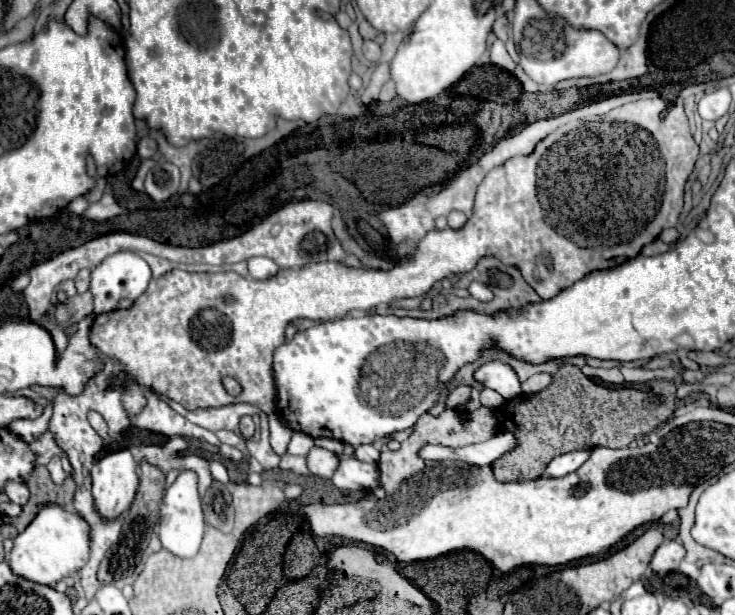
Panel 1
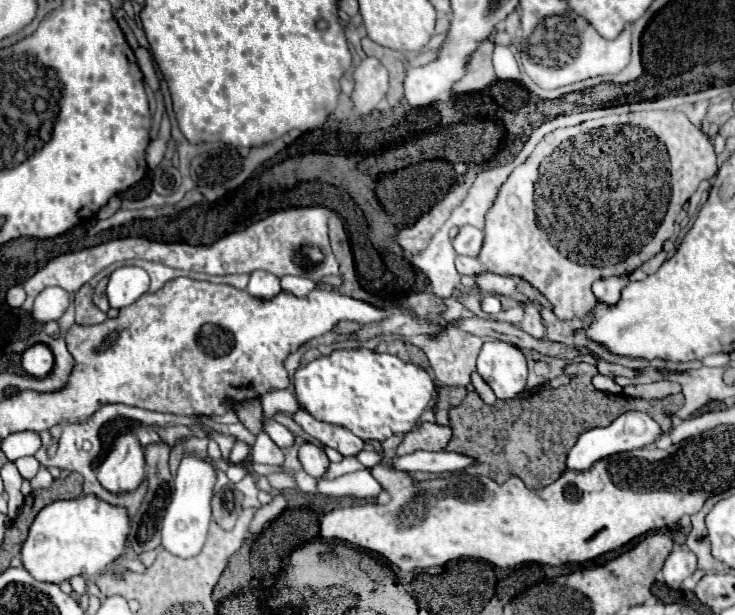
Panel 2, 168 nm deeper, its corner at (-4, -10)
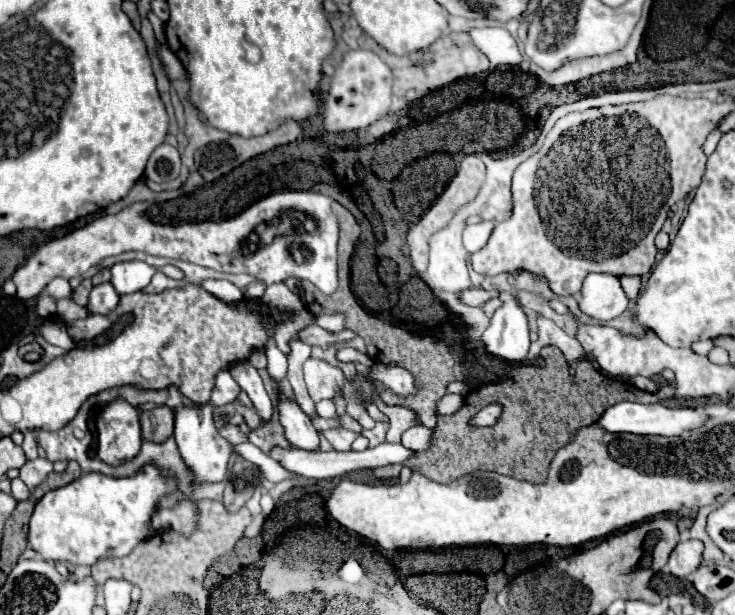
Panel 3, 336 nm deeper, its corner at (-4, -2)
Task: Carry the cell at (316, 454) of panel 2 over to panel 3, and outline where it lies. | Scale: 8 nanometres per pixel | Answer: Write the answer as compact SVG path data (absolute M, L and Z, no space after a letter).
M279 390L279 422L285 430L285 438L295 446L303 450L319 450L319 432L313 428L311 418L299 408L295 400L289 400Z

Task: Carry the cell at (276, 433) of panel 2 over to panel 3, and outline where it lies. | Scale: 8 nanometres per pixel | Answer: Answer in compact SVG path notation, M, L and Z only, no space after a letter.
M237 360L231 368L229 368L233 380L241 386L241 390L245 390L253 402L253 406L257 408L259 416L263 420L271 420L273 416L273 404L271 404L271 398L269 394L265 392L263 388L263 382L261 382L261 376L257 372L255 366L249 364L249 360Z

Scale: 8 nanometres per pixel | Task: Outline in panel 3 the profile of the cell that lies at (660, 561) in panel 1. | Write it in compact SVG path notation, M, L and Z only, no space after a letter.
M701 540L679 542L677 548L671 552L667 566L669 566L673 576L685 578L693 570L697 570L697 566L701 564L701 554L703 554L703 542Z

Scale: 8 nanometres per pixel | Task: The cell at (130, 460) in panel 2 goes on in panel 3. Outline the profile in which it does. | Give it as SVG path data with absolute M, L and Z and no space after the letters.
M123 398L109 402L97 416L97 452L107 464L131 460L141 448L139 412Z

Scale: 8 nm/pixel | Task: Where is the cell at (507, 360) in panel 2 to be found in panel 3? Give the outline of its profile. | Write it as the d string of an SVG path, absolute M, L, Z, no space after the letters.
M501 292L503 304L495 310L489 328L481 336L485 352L507 362L523 362L529 350L529 326L523 306L515 292Z

